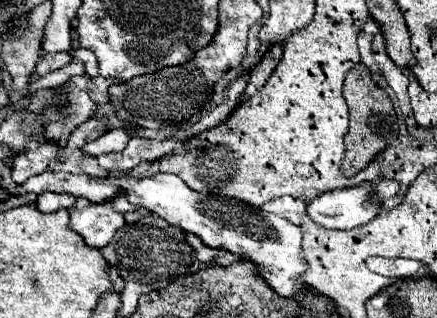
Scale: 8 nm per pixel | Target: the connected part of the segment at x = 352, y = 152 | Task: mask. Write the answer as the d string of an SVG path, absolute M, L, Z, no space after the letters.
M359 62L347 74L345 86L343 86L343 96L345 96L347 106L349 106L349 132L345 134L347 152L345 152L345 160L343 160L341 170L345 176L353 176L359 170L363 170L371 160L375 160L375 156L397 138L399 124L397 124L395 108L393 108L387 92L381 90L373 82L371 72L363 62Z

